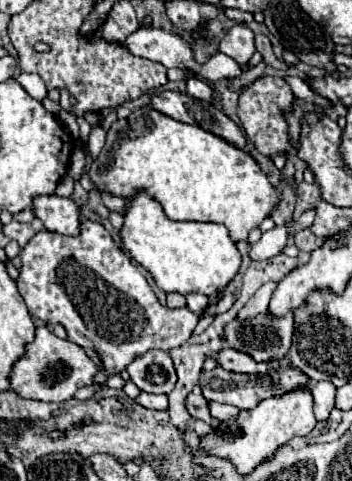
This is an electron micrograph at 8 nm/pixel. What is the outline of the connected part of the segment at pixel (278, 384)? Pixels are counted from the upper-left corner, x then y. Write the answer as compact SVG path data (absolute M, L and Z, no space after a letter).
M286 361L286 367L274 375L238 375L238 373L228 373L224 371L222 367L216 367L214 371L202 371L200 373L200 389L202 389L202 395L208 399L208 401L218 401L218 403L230 403L230 405L236 405L238 409L252 409L256 407L256 403L260 399L266 399L266 397L274 397L274 395L282 395L290 389L296 389L300 385L308 385L310 379L294 369L292 365L288 365Z

